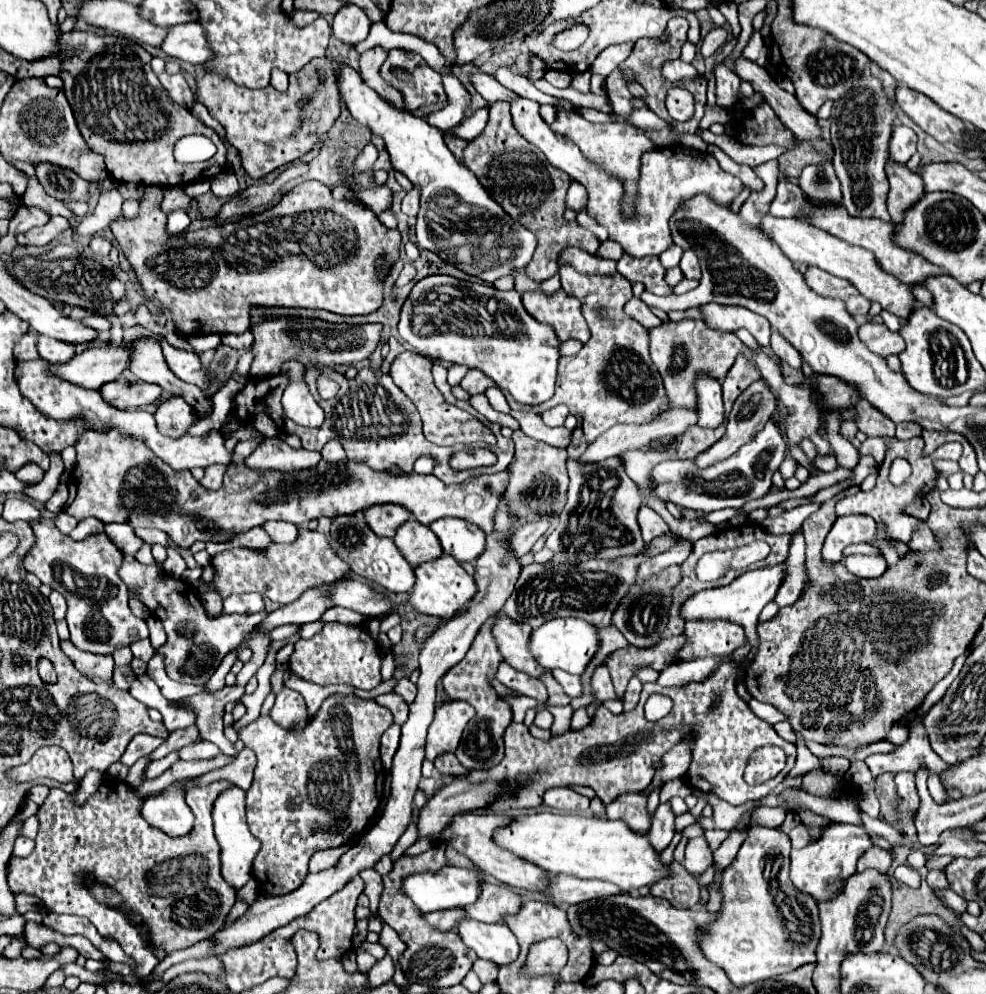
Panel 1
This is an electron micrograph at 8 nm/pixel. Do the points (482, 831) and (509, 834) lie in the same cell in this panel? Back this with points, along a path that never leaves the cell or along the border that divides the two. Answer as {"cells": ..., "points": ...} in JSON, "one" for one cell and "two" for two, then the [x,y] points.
{"cells":"two","points":[[511,815],[511,821],[507,825],[494,831],[493,840],[500,847],[506,849],[506,851],[511,851],[514,855],[523,859]]}

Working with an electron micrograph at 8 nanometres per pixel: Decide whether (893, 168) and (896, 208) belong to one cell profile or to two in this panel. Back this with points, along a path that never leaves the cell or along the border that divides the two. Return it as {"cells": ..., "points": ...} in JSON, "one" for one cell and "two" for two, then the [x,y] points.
{"cells":"one","points":[[916,187]]}

